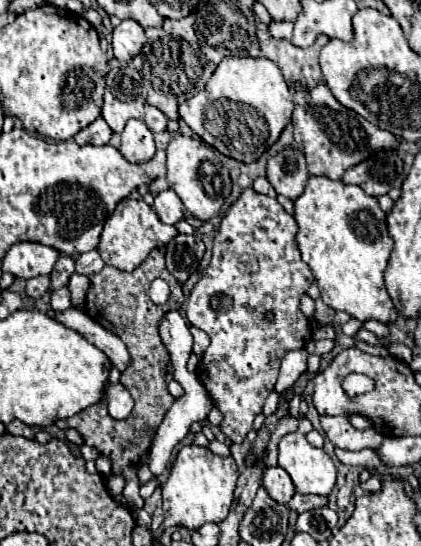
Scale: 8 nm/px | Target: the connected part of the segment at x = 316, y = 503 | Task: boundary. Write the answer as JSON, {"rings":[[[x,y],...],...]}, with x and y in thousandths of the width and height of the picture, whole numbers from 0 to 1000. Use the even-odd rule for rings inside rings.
{"rings":[[[703,903],[703,907],[689,914],[689,921],[684,921],[684,929],[689,929],[694,936],[703,936],[703,940],[760,932],[760,929],[770,929],[770,925],[779,925],[779,914],[774,914],[774,910],[760,910],[760,907],[717,907],[717,903]]]}

